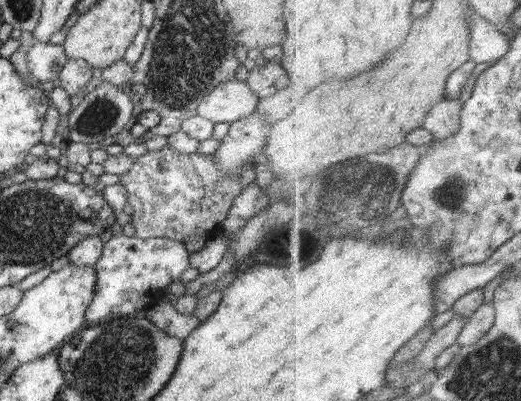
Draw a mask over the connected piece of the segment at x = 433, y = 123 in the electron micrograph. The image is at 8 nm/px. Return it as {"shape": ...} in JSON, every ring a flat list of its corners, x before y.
{"shape":[[446,99,437,104,428,115,425,127,432,131,435,140,446,140,456,136,462,130,462,118,465,103,462,99]]}

